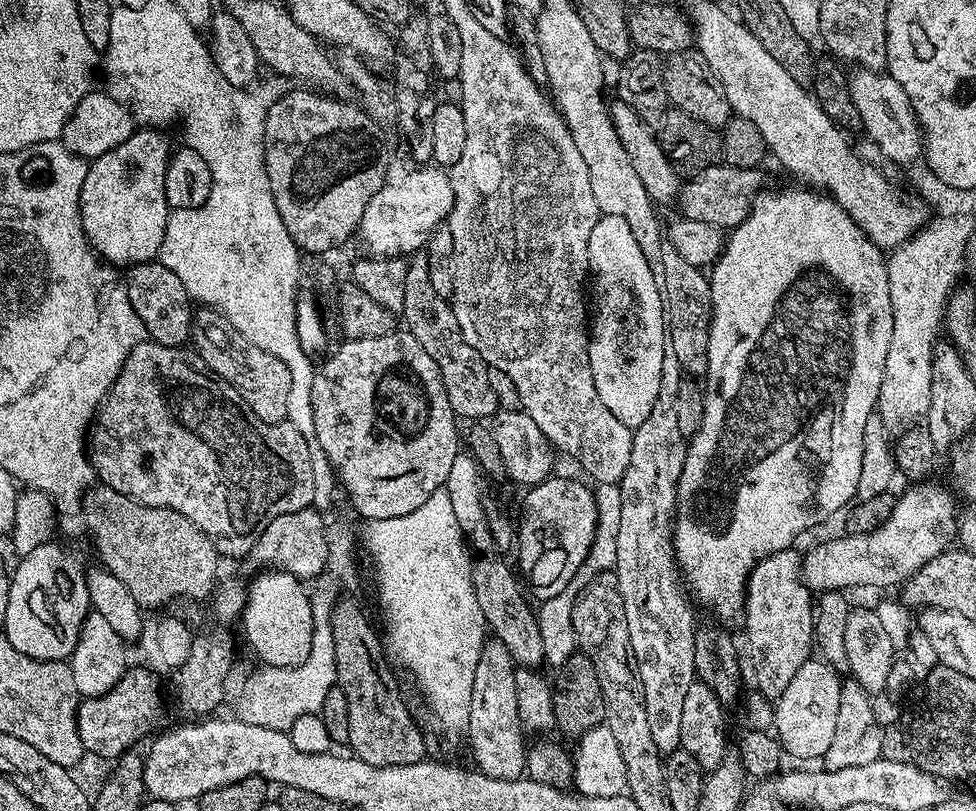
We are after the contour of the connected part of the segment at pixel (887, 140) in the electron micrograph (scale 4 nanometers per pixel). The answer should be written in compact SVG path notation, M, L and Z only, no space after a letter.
M856 68L853 73L848 76L848 89L850 98L854 98L854 107L858 110L863 135L875 142L885 161L893 160L901 166L917 163L926 145L916 112L910 98L906 98L906 90L902 90L902 86L898 86L892 76L871 68Z

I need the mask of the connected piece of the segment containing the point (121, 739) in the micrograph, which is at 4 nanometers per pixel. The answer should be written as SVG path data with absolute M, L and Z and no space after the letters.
M136 666L129 667L106 694L81 699L80 709L76 711L78 738L82 738L85 753L92 755L93 752L107 762L115 761L128 749L135 749L139 740L147 741L163 720L164 696L160 693L160 680L150 669Z

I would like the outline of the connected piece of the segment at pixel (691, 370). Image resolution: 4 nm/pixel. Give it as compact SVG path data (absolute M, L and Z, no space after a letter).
M667 242L662 246L663 281L666 282L666 332L674 342L675 355L678 362L689 377L700 378L708 370L708 343L710 342L710 326L712 325L712 281L701 269L696 268L674 246Z

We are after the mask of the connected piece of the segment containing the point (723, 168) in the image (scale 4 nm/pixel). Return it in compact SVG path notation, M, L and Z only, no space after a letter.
M723 162L711 164L709 168L699 169L692 181L680 189L679 215L685 220L710 222L721 230L731 230L748 217L752 202L765 187L763 171L760 168L735 168Z

